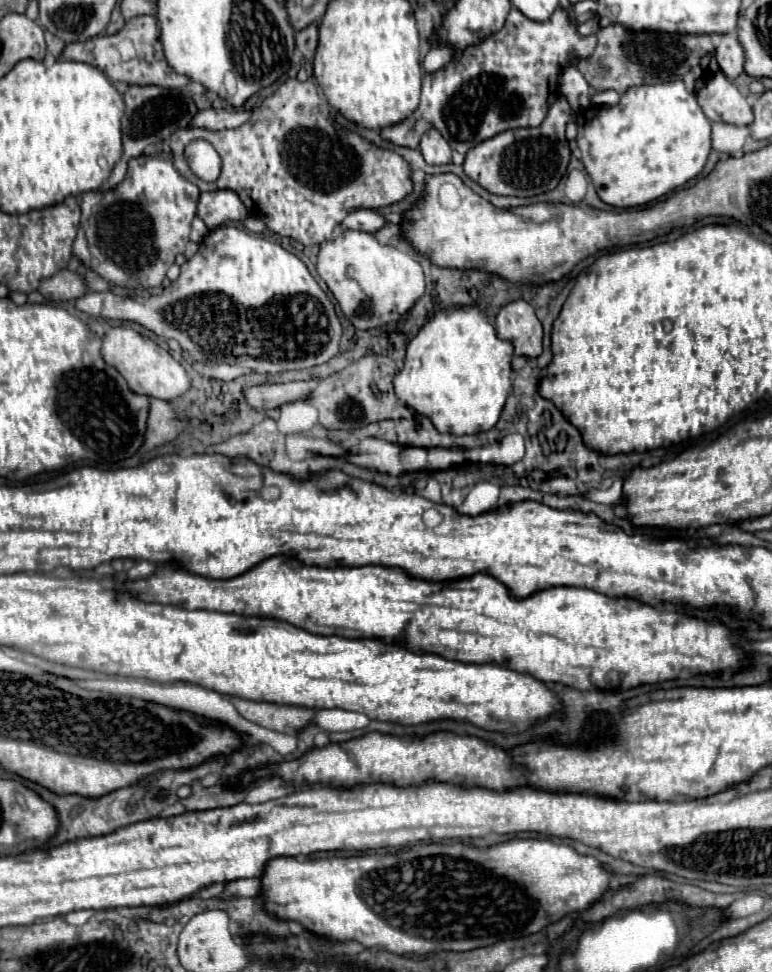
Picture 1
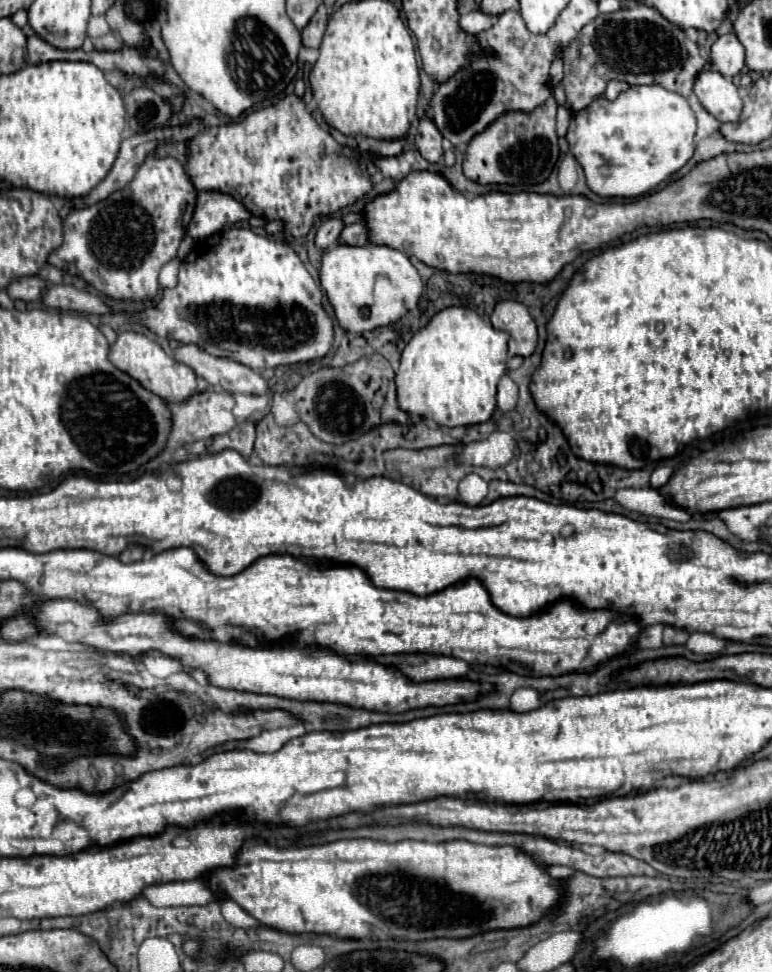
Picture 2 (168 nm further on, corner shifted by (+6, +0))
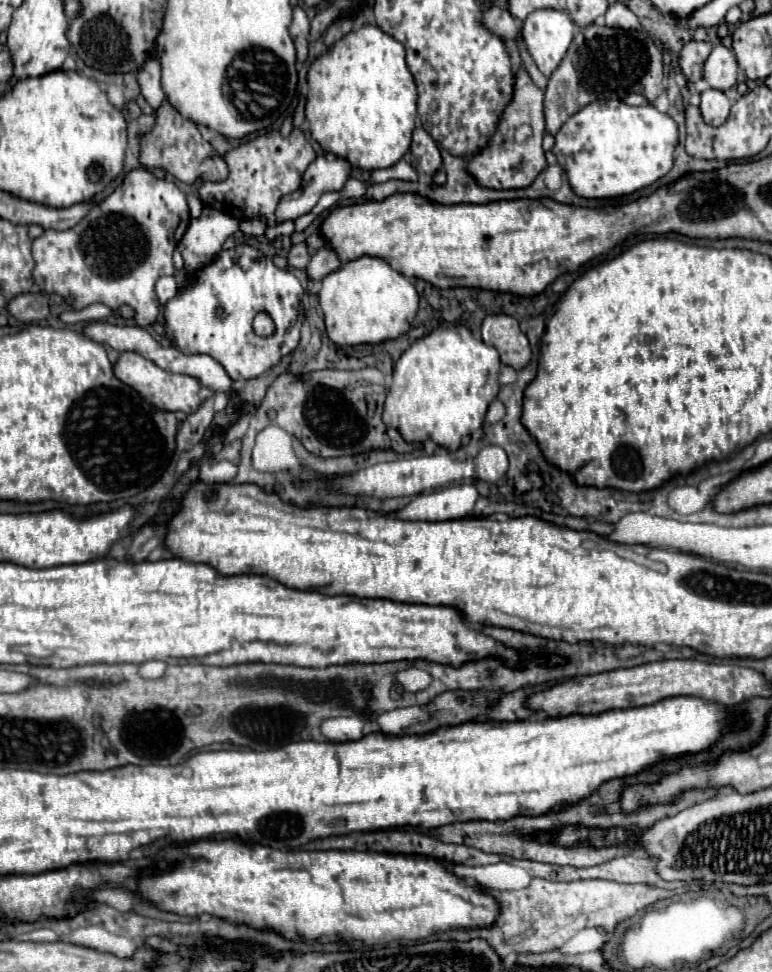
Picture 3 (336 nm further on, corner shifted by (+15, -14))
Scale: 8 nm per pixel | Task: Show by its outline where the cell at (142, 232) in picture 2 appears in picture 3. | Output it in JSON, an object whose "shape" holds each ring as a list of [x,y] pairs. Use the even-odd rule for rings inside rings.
{"shape":[[[134,169],[126,173],[122,185],[114,189],[100,205],[92,207],[90,213],[72,229],[54,231],[46,229],[40,237],[32,241],[32,255],[36,261],[34,267],[34,281],[46,293],[56,293],[64,297],[76,311],[92,305],[104,303],[112,309],[120,305],[130,305],[136,311],[136,323],[140,327],[152,325],[160,315],[160,301],[156,295],[156,281],[162,275],[174,275],[174,261],[172,253],[182,239],[184,231],[190,223],[190,211],[186,193],[176,187],[176,183],[158,179],[148,169]]]}

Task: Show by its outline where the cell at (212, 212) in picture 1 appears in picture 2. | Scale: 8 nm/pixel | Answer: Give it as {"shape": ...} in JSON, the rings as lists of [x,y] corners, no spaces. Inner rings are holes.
{"shape":[[[201,191],[197,195],[197,205],[191,223],[187,225],[187,235],[193,239],[207,239],[227,225],[249,221],[251,213],[231,195],[217,191]]]}

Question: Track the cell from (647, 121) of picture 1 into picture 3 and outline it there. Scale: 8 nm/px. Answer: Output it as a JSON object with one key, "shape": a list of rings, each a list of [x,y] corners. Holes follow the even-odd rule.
{"shape":[[[620,99],[594,101],[572,115],[556,135],[552,153],[566,171],[576,195],[588,199],[618,197],[652,185],[672,169],[678,127],[654,105],[632,107]]]}

